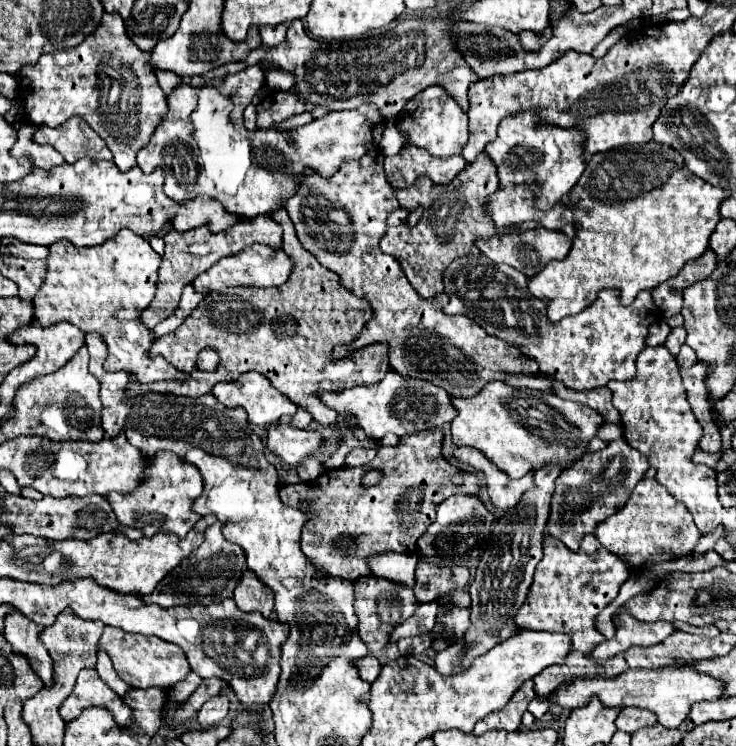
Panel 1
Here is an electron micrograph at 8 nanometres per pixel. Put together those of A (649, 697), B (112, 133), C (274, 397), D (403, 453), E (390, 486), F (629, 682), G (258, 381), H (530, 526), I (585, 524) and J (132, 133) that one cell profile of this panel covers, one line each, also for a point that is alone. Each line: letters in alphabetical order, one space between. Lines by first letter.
A F
B J
C G
D E
H
I

